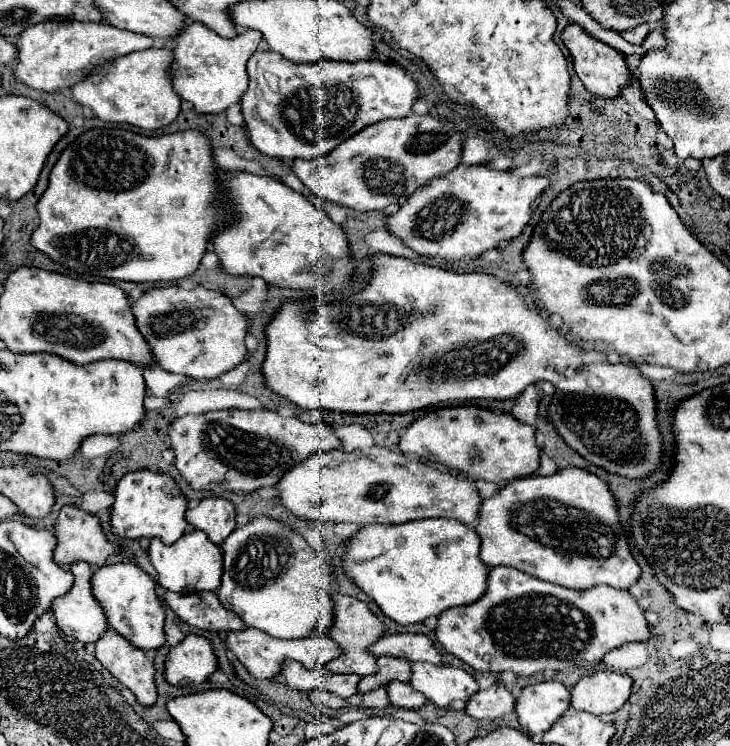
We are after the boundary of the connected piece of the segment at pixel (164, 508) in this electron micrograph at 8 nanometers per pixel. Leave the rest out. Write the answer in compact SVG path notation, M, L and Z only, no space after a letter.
M149 469L127 473L115 491L115 503L111 507L111 527L117 537L139 539L159 537L163 543L175 543L187 531L185 521L187 497L181 493L177 483L165 473L153 473Z

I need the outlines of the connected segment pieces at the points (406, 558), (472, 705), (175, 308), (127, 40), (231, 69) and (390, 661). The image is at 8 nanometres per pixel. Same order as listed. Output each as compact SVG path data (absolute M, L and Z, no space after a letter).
M421 519L405 525L367 525L345 551L345 573L399 625L421 623L443 611L475 603L487 589L489 567L479 557L481 537L453 519Z
M493 685L485 691L475 693L469 701L467 701L467 709L465 709L473 719L501 719L503 715L515 711L515 697L503 687L503 685Z
M181 287L151 289L133 303L133 315L159 367L171 373L189 375L191 379L215 379L235 369L247 357L247 317L219 291L205 287L191 291Z
M43 21L21 33L17 41L19 63L15 67L15 77L33 89L53 93L83 81L89 75L89 71L97 67L101 61L105 63L109 59L123 57L133 51L143 51L149 47L153 47L151 37L117 29L107 23Z
M187 23L175 39L175 63L171 67L173 85L179 95L193 103L197 113L223 113L227 107L241 101L249 85L247 61L261 47L263 35L247 29L233 39L219 37L213 29L201 23Z
M379 657L379 671L373 677L363 677L359 683L359 693L369 693L377 687L385 687L391 681L409 681L411 679L411 663L399 657Z

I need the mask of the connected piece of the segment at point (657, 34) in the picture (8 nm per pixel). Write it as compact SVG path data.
M661 21L639 47L633 47L633 51L635 51L635 55L643 55L645 51L649 51L649 49L661 49L663 45L665 45L665 23Z

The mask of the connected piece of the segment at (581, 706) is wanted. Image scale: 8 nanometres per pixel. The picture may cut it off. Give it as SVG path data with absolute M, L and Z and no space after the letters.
M597 671L589 677L583 677L571 689L571 707L577 711L587 711L591 715L615 713L631 697L633 679L615 671Z

